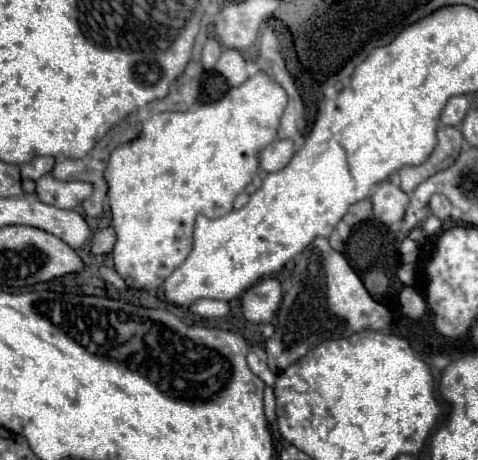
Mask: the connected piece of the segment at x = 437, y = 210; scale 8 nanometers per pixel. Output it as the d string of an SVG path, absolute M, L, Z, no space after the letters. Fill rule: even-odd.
M434 194L432 200L430 200L430 210L436 218L440 218L442 222L450 218L450 210L452 210L452 204L448 202L448 198L444 198L442 194Z

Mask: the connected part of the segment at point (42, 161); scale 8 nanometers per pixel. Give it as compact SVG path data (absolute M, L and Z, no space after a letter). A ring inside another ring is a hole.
M38 156L34 160L30 160L28 164L20 166L22 178L30 178L30 180L38 180L46 174L50 174L54 168L54 158L52 156Z

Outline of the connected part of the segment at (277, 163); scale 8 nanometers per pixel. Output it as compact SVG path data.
M276 140L260 154L260 168L264 172L278 172L292 160L292 156L294 156L294 142Z

